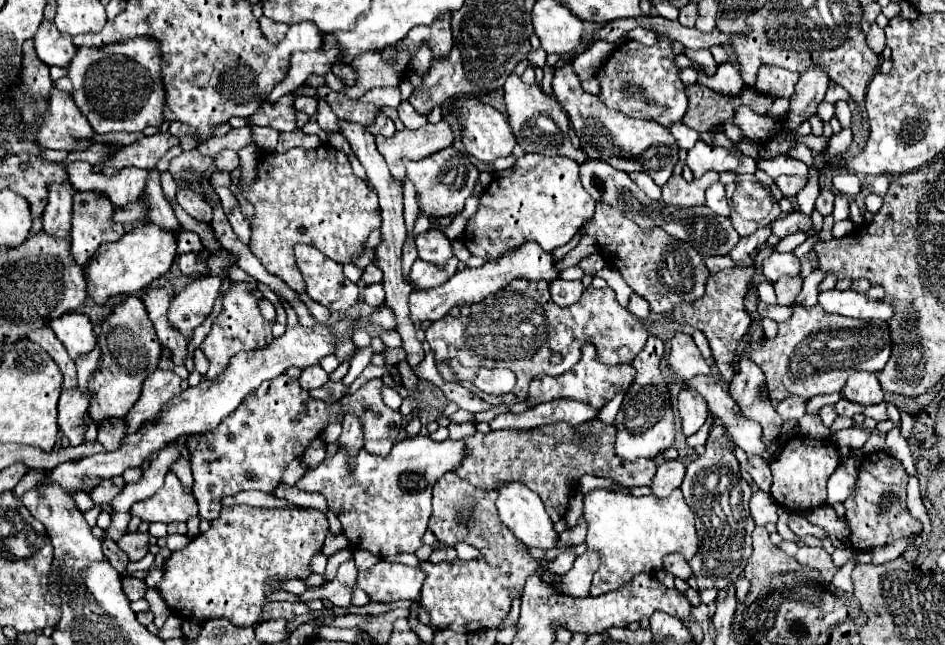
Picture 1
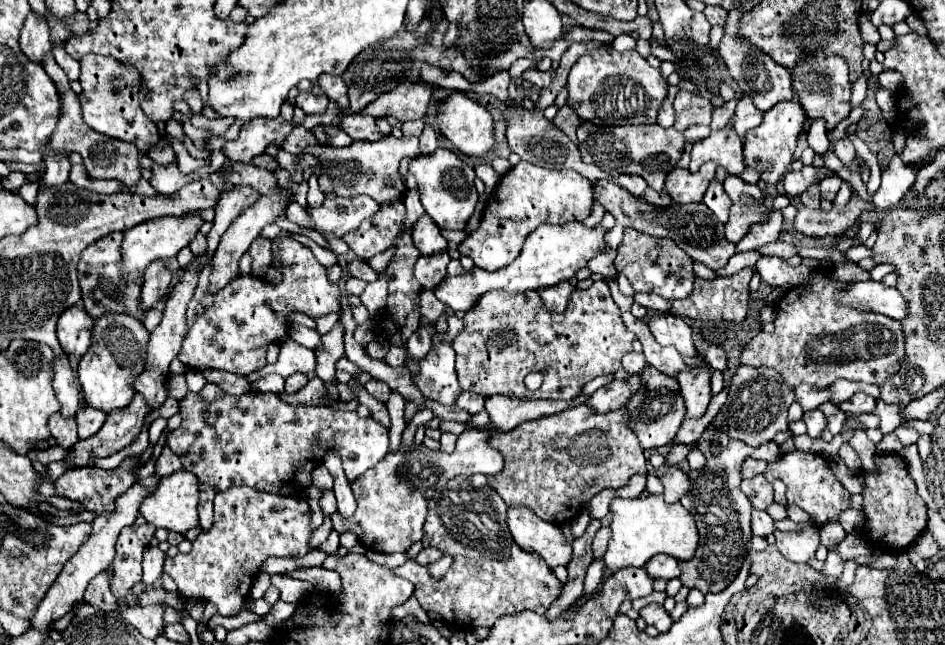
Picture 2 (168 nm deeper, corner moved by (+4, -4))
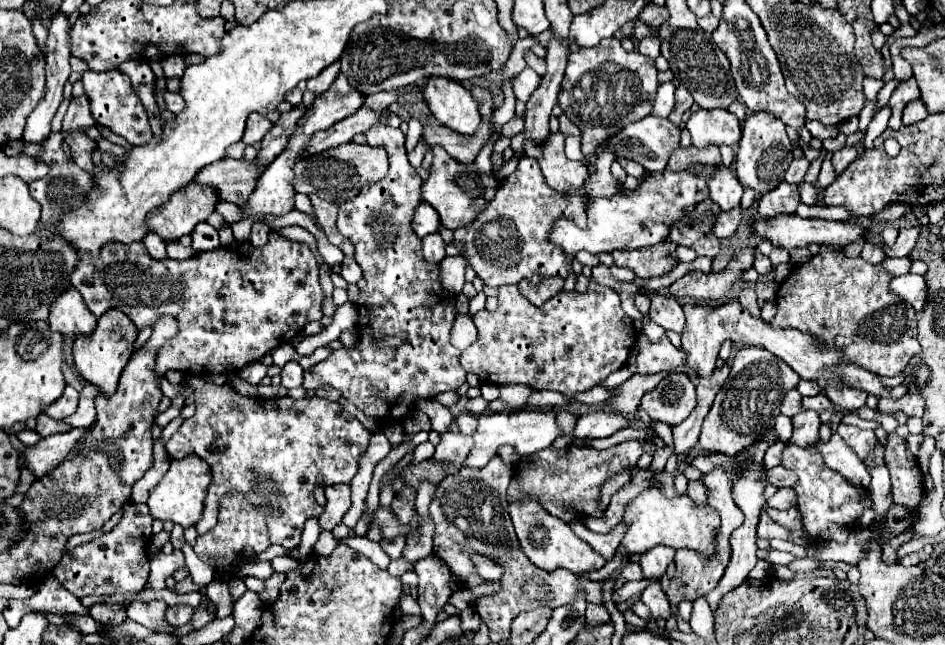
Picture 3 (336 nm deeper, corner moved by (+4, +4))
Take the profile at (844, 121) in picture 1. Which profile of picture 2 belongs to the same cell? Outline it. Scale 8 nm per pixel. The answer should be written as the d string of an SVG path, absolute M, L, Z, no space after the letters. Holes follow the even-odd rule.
M830 55L824 59L806 57L802 61L802 65L796 65L790 69L790 75L792 75L792 89L796 95L796 101L802 105L802 109L806 113L806 121L804 121L804 129L802 129L804 133L808 131L810 123L816 119L824 119L826 129L832 131L842 119L846 119L850 115L852 83L848 79L848 65L846 65L844 57L840 57L840 55Z

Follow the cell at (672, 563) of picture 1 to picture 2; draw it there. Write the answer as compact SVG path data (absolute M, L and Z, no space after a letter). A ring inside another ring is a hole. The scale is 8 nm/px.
M656 555L652 557L648 563L646 563L646 573L652 577L652 579L674 579L680 575L680 567L678 567L678 561L674 557L668 557L668 555Z

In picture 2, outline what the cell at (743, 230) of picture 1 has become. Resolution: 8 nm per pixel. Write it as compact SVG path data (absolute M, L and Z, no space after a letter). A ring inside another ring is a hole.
M732 207L730 219L726 223L726 237L732 243L738 243L750 231L750 227L760 219L764 219L764 213L746 213L746 211L740 211L738 207Z

